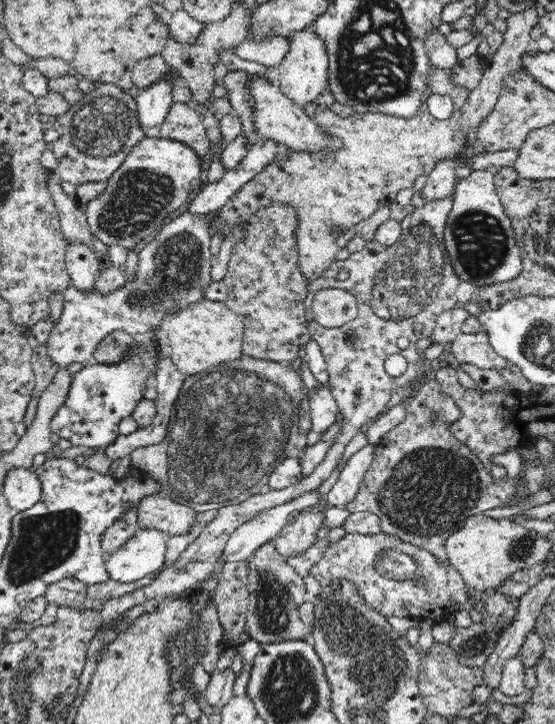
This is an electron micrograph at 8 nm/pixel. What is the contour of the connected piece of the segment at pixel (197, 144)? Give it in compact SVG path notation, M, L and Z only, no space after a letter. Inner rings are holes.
M173 103L166 120L156 133L190 147L206 165L211 154L211 140L206 135L203 116L187 103Z

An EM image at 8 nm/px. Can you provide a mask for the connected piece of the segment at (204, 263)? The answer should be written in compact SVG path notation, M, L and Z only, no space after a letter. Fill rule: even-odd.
M182 209L173 217L170 217L163 227L150 238L149 244L144 246L139 253L138 274L132 283L126 282L118 290L112 291L107 295L94 290L84 292L78 290L74 285L68 286L64 290L63 311L55 322L50 338L46 342L46 353L52 363L59 367L67 367L72 362L84 362L92 358L99 342L115 330L123 330L130 334L142 334L150 332L152 328L158 327L168 312L176 312L190 302L196 302L202 298L202 290L212 282L210 279L210 270L215 262L212 262L210 253L210 217L198 217Z

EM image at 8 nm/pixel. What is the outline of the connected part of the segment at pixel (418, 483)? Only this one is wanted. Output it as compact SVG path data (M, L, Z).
M437 380L422 385L410 401L406 418L392 428L390 434L394 440L386 440L386 436L383 436L375 446L374 460L362 480L358 495L344 508L350 513L368 511L375 514L380 520L381 533L419 546L446 562L445 543L450 535L461 530L464 521L485 510L505 507L514 500L518 501L520 490L524 488L524 472L513 478L492 477L482 460L453 436L449 426L459 418L459 406L442 390Z

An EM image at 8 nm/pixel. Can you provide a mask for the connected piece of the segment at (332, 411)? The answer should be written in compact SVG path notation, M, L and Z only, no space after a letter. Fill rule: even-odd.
M327 385L317 391L309 391L312 430L324 434L338 420L337 400Z

